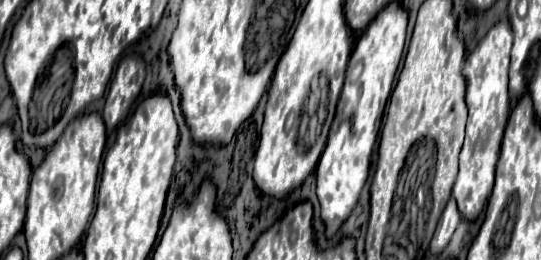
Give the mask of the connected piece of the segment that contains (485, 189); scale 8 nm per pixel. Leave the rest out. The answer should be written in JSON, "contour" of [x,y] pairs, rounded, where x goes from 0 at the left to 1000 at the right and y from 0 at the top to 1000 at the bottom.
{"contour":[[[941,81],[915,88],[900,135],[882,165],[882,181],[863,212],[856,288],[863,304],[863,496],[856,573],[848,588],[848,665],[837,712],[837,765],[845,773],[848,819],[874,850],[893,788],[900,781],[911,688],[915,688],[915,627],[922,612],[922,558],[930,535],[933,473],[945,427],[941,404],[941,342],[937,342],[937,265],[941,265],[941,196],[948,173],[948,119]]]}

